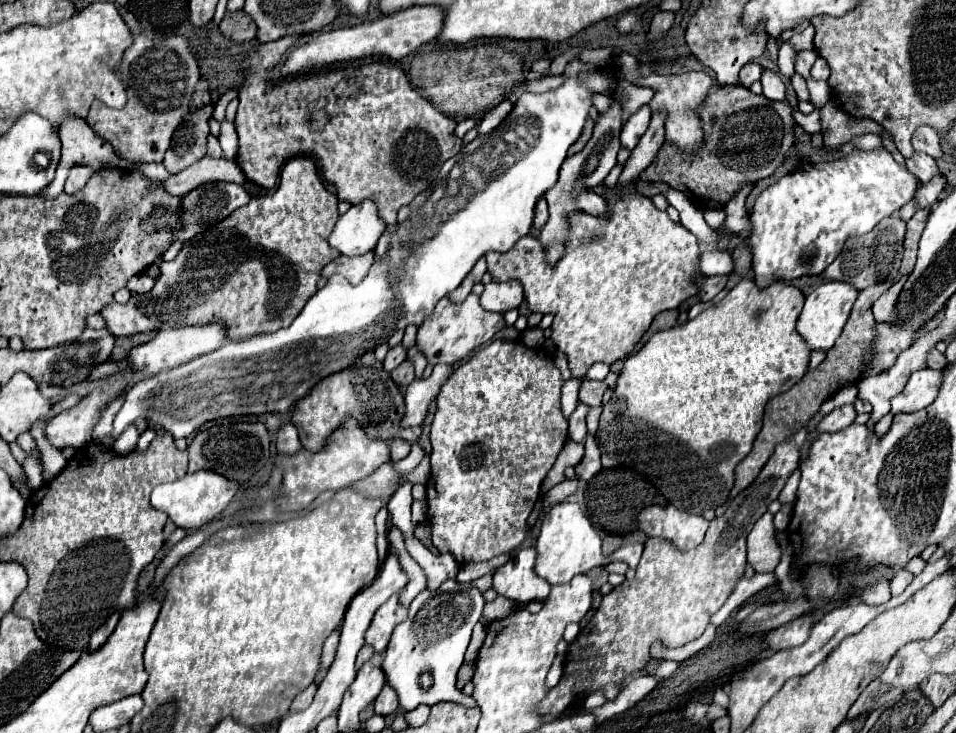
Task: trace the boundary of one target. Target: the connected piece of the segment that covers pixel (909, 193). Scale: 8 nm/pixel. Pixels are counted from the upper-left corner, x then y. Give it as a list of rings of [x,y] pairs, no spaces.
[[[855,149],[851,155],[829,161],[807,165],[805,169],[795,169],[783,175],[777,183],[769,185],[761,191],[753,205],[753,213],[749,215],[751,233],[749,233],[749,249],[753,255],[753,273],[755,283],[759,287],[769,287],[775,281],[791,281],[803,275],[821,275],[827,265],[841,253],[845,241],[849,237],[861,237],[869,233],[881,219],[889,217],[905,203],[913,199],[917,191],[917,177],[899,165],[887,149],[861,151]]]

